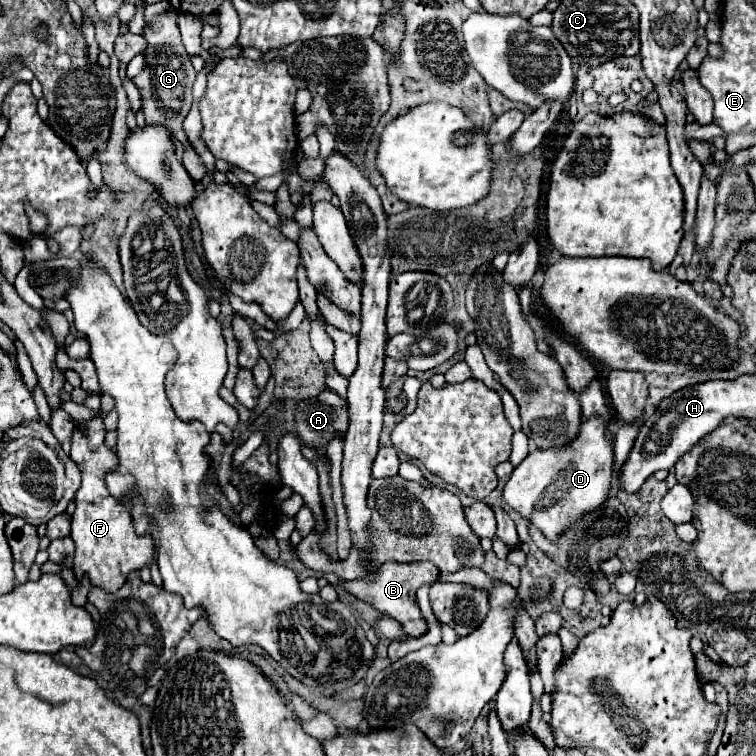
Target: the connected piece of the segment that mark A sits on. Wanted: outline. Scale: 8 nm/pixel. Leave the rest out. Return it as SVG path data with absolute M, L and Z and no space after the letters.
M326 388L296 404L294 420L298 438L310 448L326 448L336 434L346 436L350 424L348 416L348 402L338 392Z

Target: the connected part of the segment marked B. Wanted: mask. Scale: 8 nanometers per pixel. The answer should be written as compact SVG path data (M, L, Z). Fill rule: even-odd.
M384 562L382 568L378 568L378 576L374 576L374 572L370 574L370 580L360 578L360 580L340 580L340 588L344 588L346 592L354 594L356 598L374 604L376 610L390 614L392 618L396 618L406 634L410 636L422 636L428 630L428 624L424 620L424 616L420 614L420 608L416 604L416 590L426 584L432 582L438 576L438 568L432 562L414 562L414 564L400 564L400 562Z

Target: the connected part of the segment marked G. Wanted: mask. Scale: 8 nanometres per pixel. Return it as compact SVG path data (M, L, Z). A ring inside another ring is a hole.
M156 16L156 18L146 22L144 38L148 42L146 68L136 78L132 78L132 82L138 86L140 94L144 96L146 124L162 124L162 126L166 126L176 136L176 140L180 140L182 146L184 146L184 154L182 154L184 168L188 170L188 174L194 180L202 180L206 176L208 168L202 164L196 148L192 146L192 142L188 140L188 136L182 130L182 120L186 118L186 114L190 112L190 106L192 106L192 84L196 80L196 70L192 68L190 56L188 56L188 52L182 46L178 24L176 24L174 18Z

